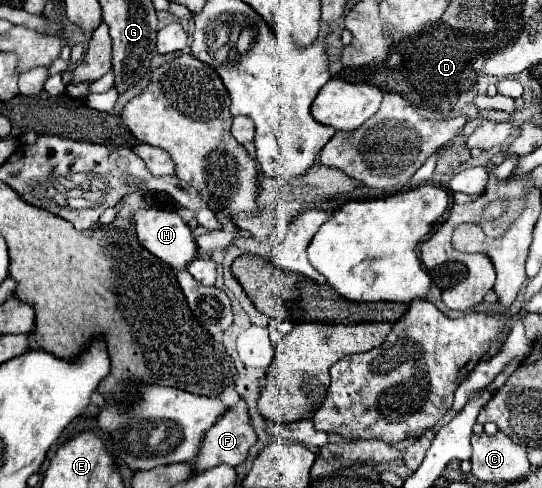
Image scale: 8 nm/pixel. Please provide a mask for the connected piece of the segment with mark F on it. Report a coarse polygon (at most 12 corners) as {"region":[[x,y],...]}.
{"region":[[241,398],[203,436],[193,472],[237,466],[257,442]]}

